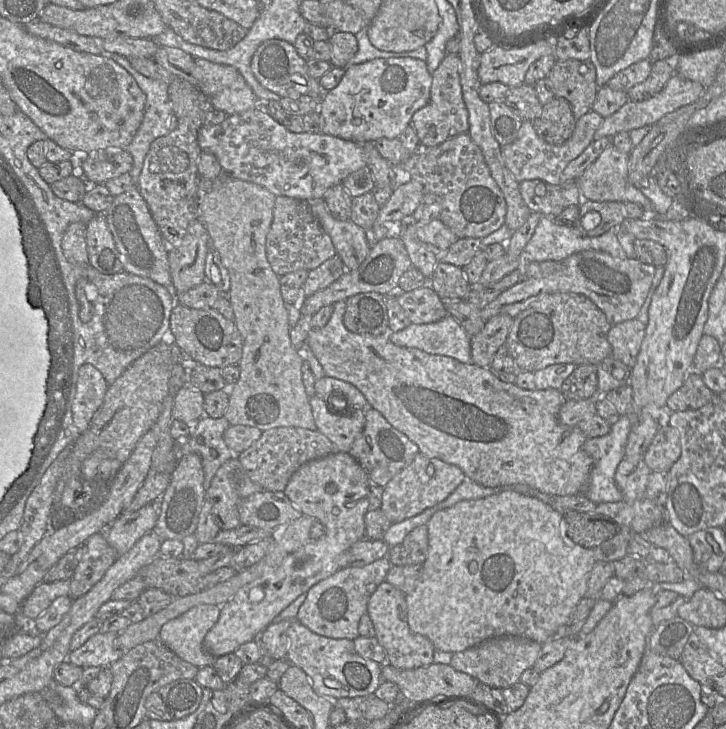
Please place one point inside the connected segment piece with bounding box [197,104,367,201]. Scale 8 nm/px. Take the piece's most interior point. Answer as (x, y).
(252, 146)

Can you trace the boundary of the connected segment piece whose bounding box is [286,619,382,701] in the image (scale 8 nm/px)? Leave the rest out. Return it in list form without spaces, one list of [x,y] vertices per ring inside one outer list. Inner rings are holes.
[[[296,619],[289,627],[288,636],[290,643],[286,660],[290,665],[294,665],[306,673],[313,690],[319,696],[332,701],[339,698],[367,696],[374,694],[382,682],[382,666],[360,656],[356,652],[352,640],[320,636]]]

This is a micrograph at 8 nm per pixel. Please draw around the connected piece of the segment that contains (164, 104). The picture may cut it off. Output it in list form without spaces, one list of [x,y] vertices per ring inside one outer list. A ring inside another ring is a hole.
[[[119,54],[109,55],[113,60],[115,60],[120,66],[125,68],[134,77],[139,87],[146,95],[143,120],[131,143],[126,148],[133,157],[133,167],[130,170],[129,174],[132,176],[134,185],[136,185],[143,168],[145,156],[148,153],[152,142],[156,138],[164,136],[171,132],[176,127],[176,118],[169,98],[168,84],[161,80],[152,79],[141,74],[131,65],[129,59],[124,56],[121,56]]]

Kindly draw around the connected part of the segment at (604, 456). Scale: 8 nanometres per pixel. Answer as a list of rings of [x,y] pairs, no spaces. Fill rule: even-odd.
[[[627,415],[620,417],[611,425],[607,435],[587,438],[584,450],[593,459],[594,465],[590,473],[587,488],[582,493],[593,502],[619,502],[623,494],[615,481],[615,472],[625,457],[631,420]]]

